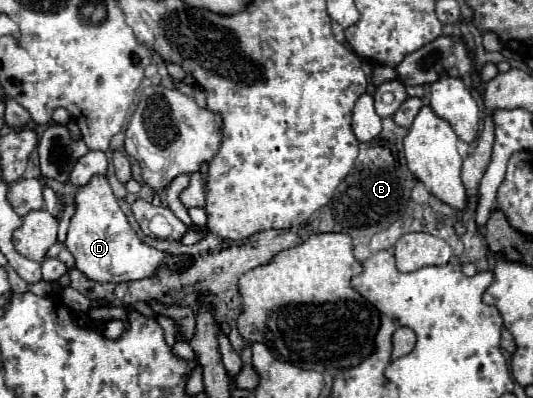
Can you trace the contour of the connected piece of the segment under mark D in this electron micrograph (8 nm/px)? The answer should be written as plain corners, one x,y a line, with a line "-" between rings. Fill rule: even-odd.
93,177
93,181
85,187
79,189
77,197
75,197
75,205
77,205
77,211
75,215
71,217
71,223
69,223
69,231
67,231
67,239
65,239
65,247
71,251
71,255
75,257
75,267
91,281
97,281
97,283
127,283
127,281
139,281
139,279
147,279
147,277
155,277
155,273
159,271
159,267
167,267
167,269
173,269
173,271
183,271
187,267
193,265
195,257
191,255
173,255
169,251
159,251
155,247
149,247
145,245
135,229
129,225
125,213
121,211
109,183
105,177

